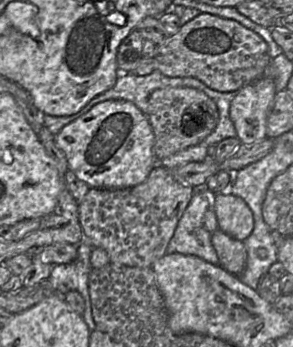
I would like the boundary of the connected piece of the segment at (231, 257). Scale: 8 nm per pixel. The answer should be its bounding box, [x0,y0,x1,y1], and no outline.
[211,229,247,276]

